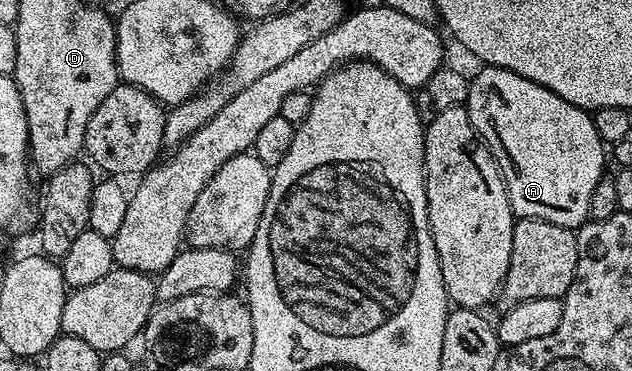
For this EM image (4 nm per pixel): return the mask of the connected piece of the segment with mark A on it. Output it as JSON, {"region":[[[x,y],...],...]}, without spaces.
{"region":[[[491,66],[479,70],[481,72],[476,77],[473,75],[469,79],[466,107],[477,136],[487,144],[500,168],[513,213],[520,218],[554,222],[563,228],[579,228],[589,219],[590,194],[606,174],[606,145],[602,138],[598,138],[591,115],[566,102],[566,98],[558,98],[554,90],[546,90],[546,86],[530,82],[530,78],[522,78],[522,74],[514,74],[514,70]]]}

